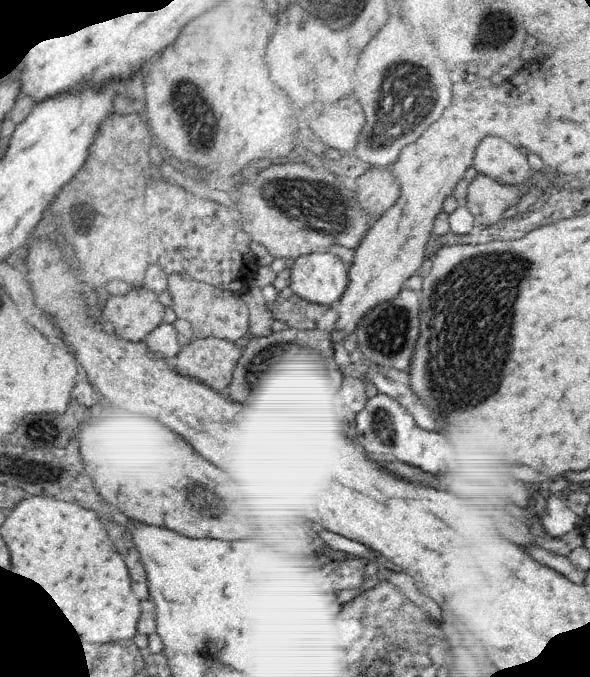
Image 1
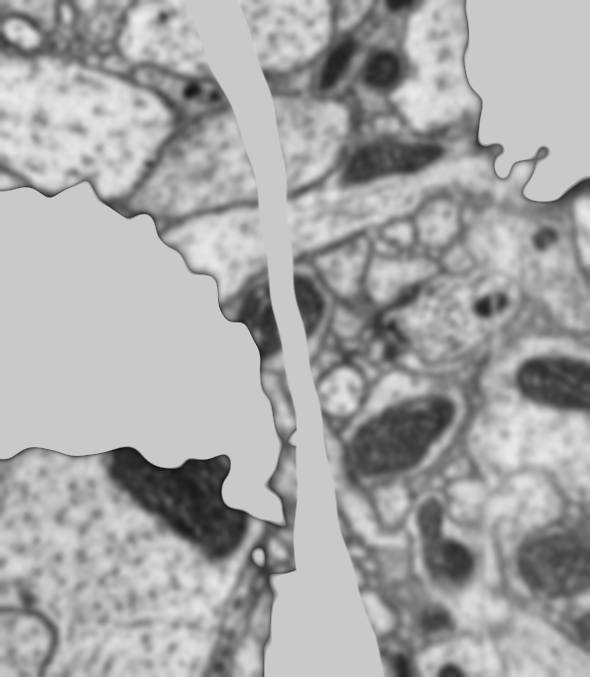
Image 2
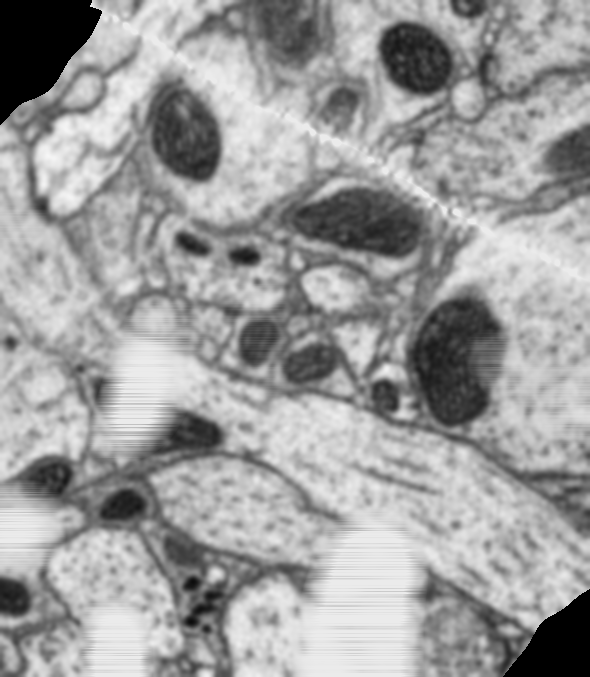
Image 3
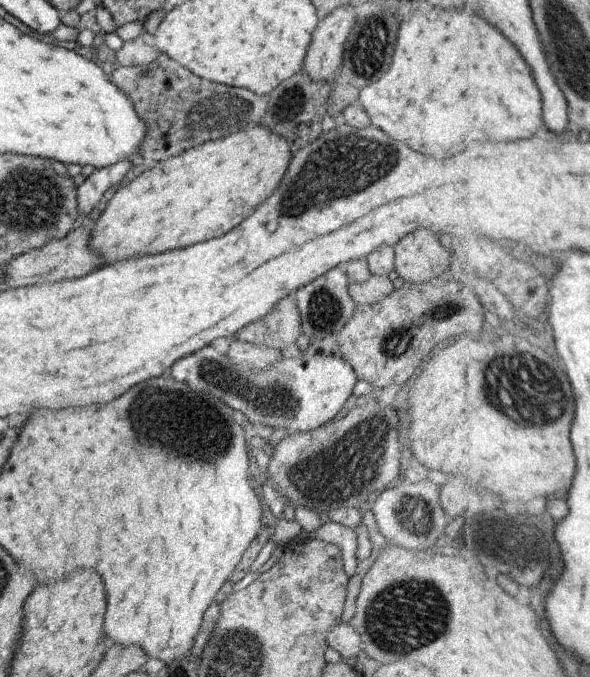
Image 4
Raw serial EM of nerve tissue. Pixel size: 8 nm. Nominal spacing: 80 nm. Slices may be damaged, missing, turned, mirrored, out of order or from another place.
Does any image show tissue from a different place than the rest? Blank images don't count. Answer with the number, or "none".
none

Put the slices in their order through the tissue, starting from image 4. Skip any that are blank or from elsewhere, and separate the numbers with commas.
4, 3, 2, 1

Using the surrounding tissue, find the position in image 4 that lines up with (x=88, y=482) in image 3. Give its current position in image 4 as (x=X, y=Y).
(x=340, y=85)

